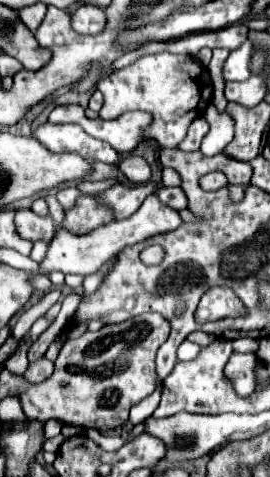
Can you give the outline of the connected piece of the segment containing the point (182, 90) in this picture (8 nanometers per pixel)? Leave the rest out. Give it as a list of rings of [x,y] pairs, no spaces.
[[[167,51],[145,55],[129,67],[109,75],[107,79],[99,81],[99,91],[105,97],[105,103],[99,111],[101,119],[115,119],[127,111],[137,109],[153,113],[153,123],[147,127],[145,137],[155,139],[161,147],[177,147],[183,141],[189,123],[201,117],[213,99],[209,71],[189,55],[183,57]]]

